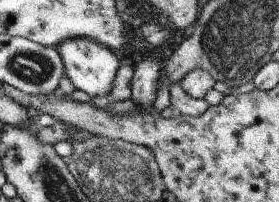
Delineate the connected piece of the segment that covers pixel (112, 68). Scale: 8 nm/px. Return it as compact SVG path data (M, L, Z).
M77 37L57 44L56 50L65 66L65 75L71 80L76 90L81 90L92 97L108 97L114 86L114 79L120 68L120 60L115 52L100 46L87 37Z

